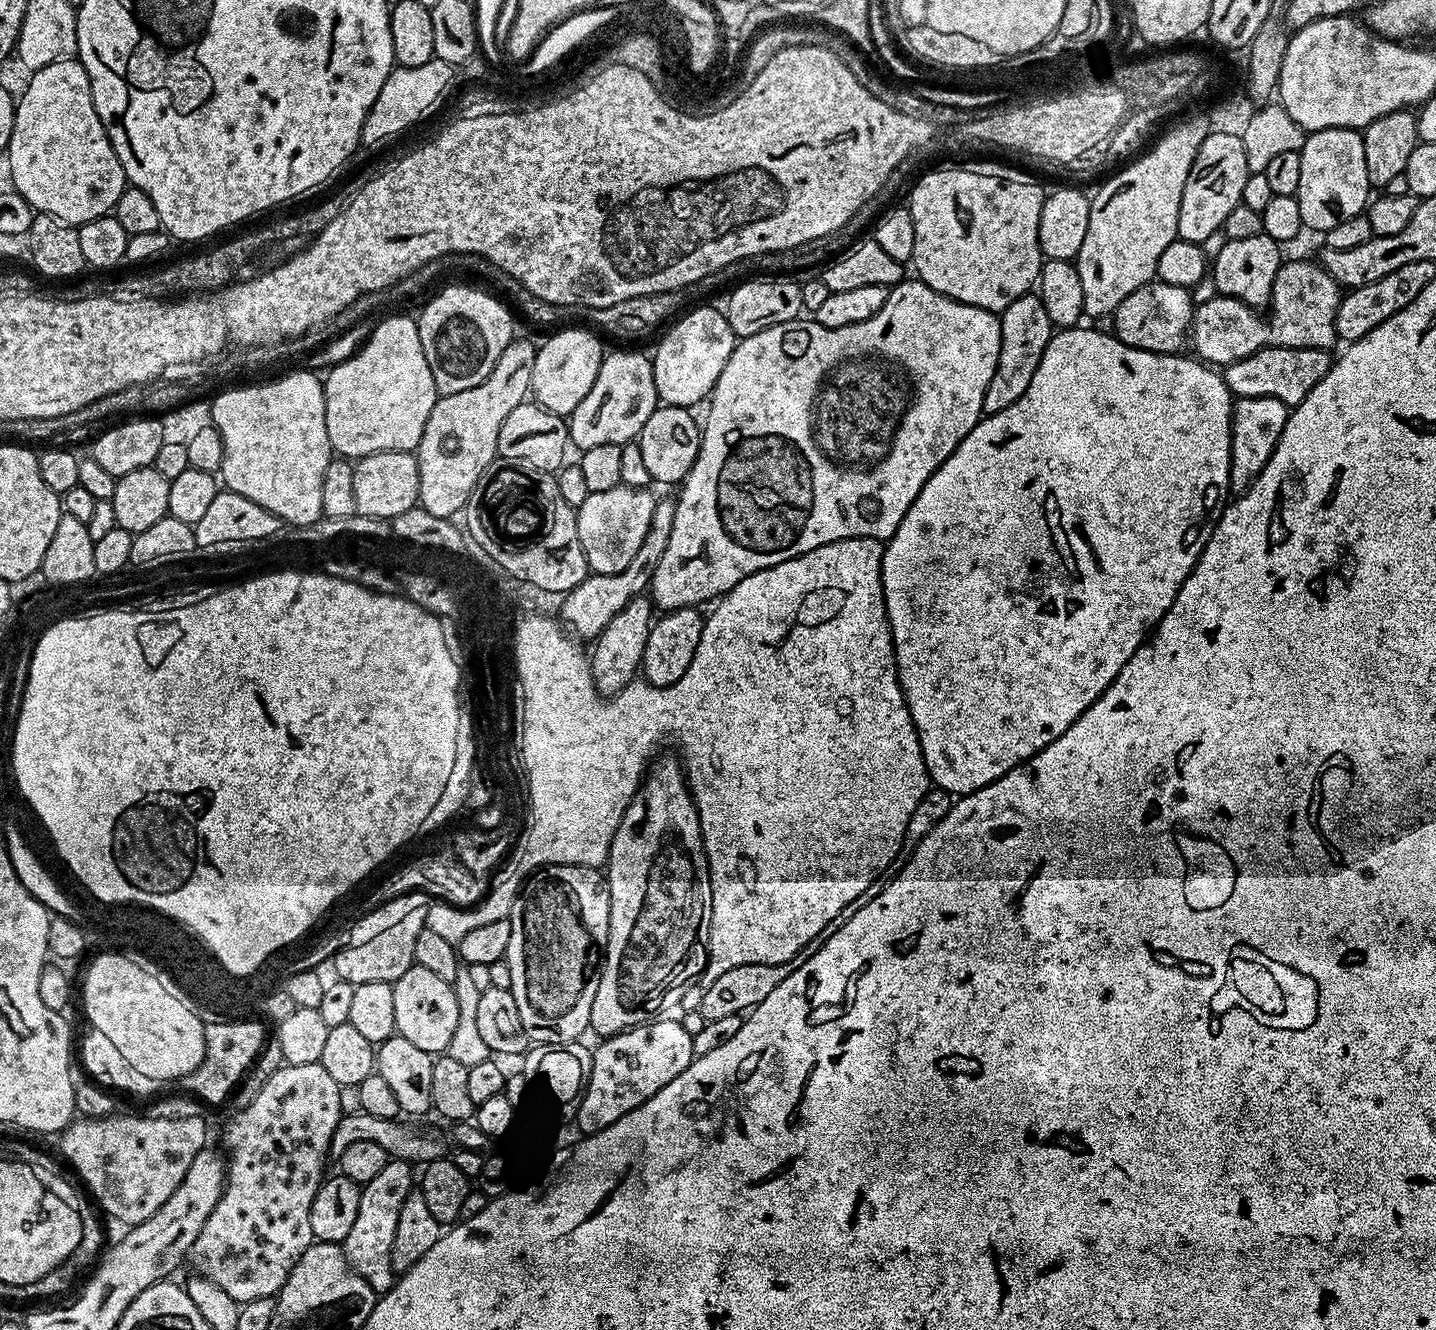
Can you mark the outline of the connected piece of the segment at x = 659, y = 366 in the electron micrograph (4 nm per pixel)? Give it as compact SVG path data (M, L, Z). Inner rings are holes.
M708 306L696 307L685 311L663 333L665 336L656 348L656 356L651 357L656 395L673 408L688 410L699 400L707 401L738 343L738 337L730 330L727 315L721 309L719 312L716 308L704 308Z

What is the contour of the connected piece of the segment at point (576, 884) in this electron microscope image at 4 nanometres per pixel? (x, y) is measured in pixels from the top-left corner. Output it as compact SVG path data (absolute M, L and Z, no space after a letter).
M581 864L547 865L524 881L508 921L510 946L506 959L510 966L510 988L529 1041L533 1045L579 1041L583 1037L580 1035L590 1028L590 1006L594 1006L594 994L598 994L600 969L608 946L610 890L605 873Z

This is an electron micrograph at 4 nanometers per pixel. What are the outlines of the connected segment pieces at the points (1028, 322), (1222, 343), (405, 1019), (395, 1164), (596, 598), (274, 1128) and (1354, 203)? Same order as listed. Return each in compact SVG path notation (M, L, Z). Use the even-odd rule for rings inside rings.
M1029 294L1010 302L1000 317L1000 353L998 366L994 370L994 378L990 378L990 386L986 386L986 394L982 398L984 412L991 414L1006 410L1006 406L1014 406L1022 394L1030 386L1030 378L1034 378L1034 370L1038 370L1038 362L1042 362L1042 354L1052 341L1054 327L1039 295Z
M1288 260L1280 265L1274 278L1268 324L1260 317L1261 313L1240 300L1212 294L1209 300L1195 305L1190 329L1190 344L1196 347L1195 355L1209 366L1227 366L1254 354L1260 348L1322 348L1332 350L1338 344L1336 335L1336 315L1342 297L1342 285L1324 268L1323 263L1312 260Z
M413 963L411 968L392 985L394 990L394 1018L396 1031L406 1038L406 1042L414 1042L418 1050L426 1050L430 1054L447 1053L450 1038L454 1038L454 1026L458 1026L458 999L455 997L453 985L447 980L437 978L422 965Z
M389 1159L386 1166L370 1182L360 1190L358 1218L354 1218L354 1226L350 1226L350 1234L342 1242L346 1258L356 1272L366 1278L366 1282L378 1294L392 1289L398 1274L392 1269L392 1251L394 1250L394 1230L398 1230L398 1214L402 1210L402 1202L413 1195L413 1165L407 1160Z
M672 498L670 500L657 499L648 523L646 538L642 542L642 546L638 546L638 554L634 554L634 558L626 566L626 570L613 576L589 574L580 585L574 586L574 590L566 593L563 597L564 605L560 608L561 617L559 616L559 619L567 625L573 637L579 638L581 641L595 641L610 622L610 618L614 618L614 614L618 614L618 610L622 610L622 606L629 604L634 596L649 591L654 570L658 570L658 562L662 562L662 554L666 554L666 546L670 543L670 530L674 530L675 517L676 500Z
M319 1063L284 1064L270 1074L266 1086L258 1090L250 1106L231 1113L232 1121L224 1128L224 1189L218 1198L218 1206L210 1210L210 1218L206 1218L206 1226L202 1226L194 1242L190 1264L192 1260L196 1267L193 1269L199 1275L210 1278L210 1282L218 1282L218 1286L240 1305L254 1298L275 1297L286 1278L290 1278L298 1258L302 1258L314 1242L310 1230L310 1206L314 1206L314 1198L326 1179L324 1159L329 1159L334 1126L338 1126L342 1115L341 1087Z
M1328 128L1307 133L1299 154L1302 158L1302 175L1298 181L1295 197L1298 202L1298 211L1302 213L1305 229L1311 230L1313 228L1317 234L1323 234L1334 226L1338 226L1338 222L1346 222L1346 218L1354 218L1365 211L1370 200L1370 195L1368 196L1370 185L1366 178L1364 138L1357 129Z

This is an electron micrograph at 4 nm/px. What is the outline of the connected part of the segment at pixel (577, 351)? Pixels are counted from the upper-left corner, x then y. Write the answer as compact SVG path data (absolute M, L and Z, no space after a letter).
M567 328L553 331L556 333L537 347L531 391L535 403L565 418L590 394L590 386L594 386L594 378L598 378L600 363L606 355L606 348L594 333L584 328Z

